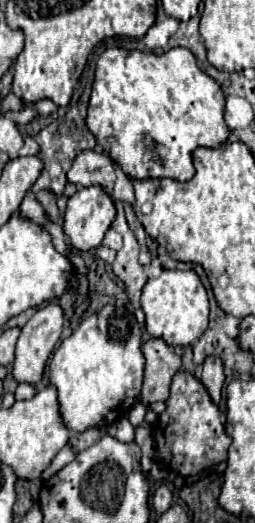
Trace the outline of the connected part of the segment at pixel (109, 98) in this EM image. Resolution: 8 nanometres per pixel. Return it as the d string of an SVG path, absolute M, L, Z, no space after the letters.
M172 48L164 54L104 50L96 64L86 124L104 152L132 180L172 178L188 182L194 176L192 152L198 146L218 148L230 136L224 122L224 94L196 66L188 48Z

